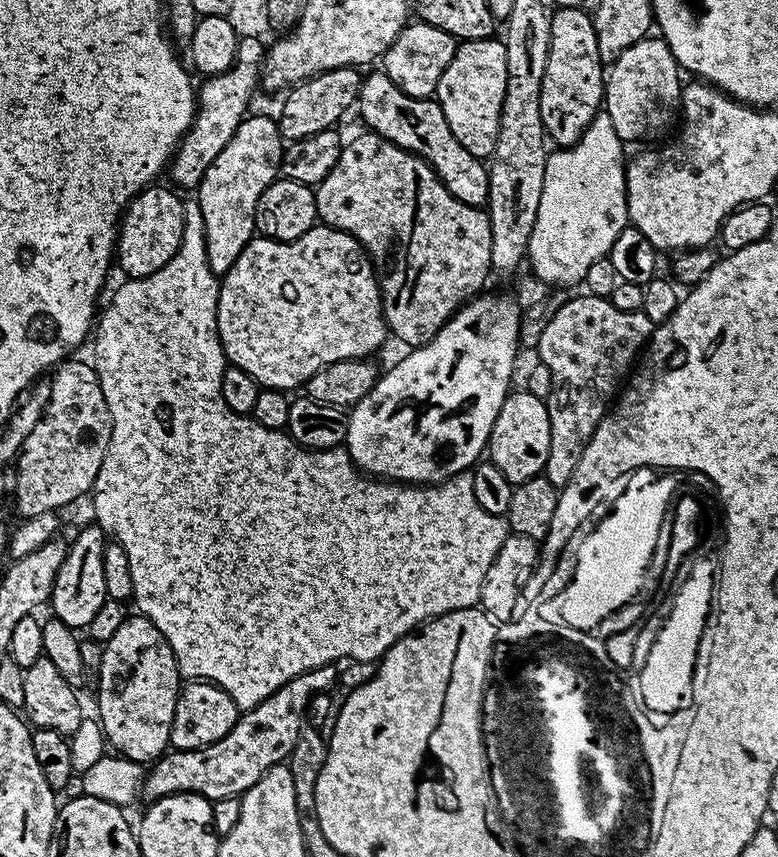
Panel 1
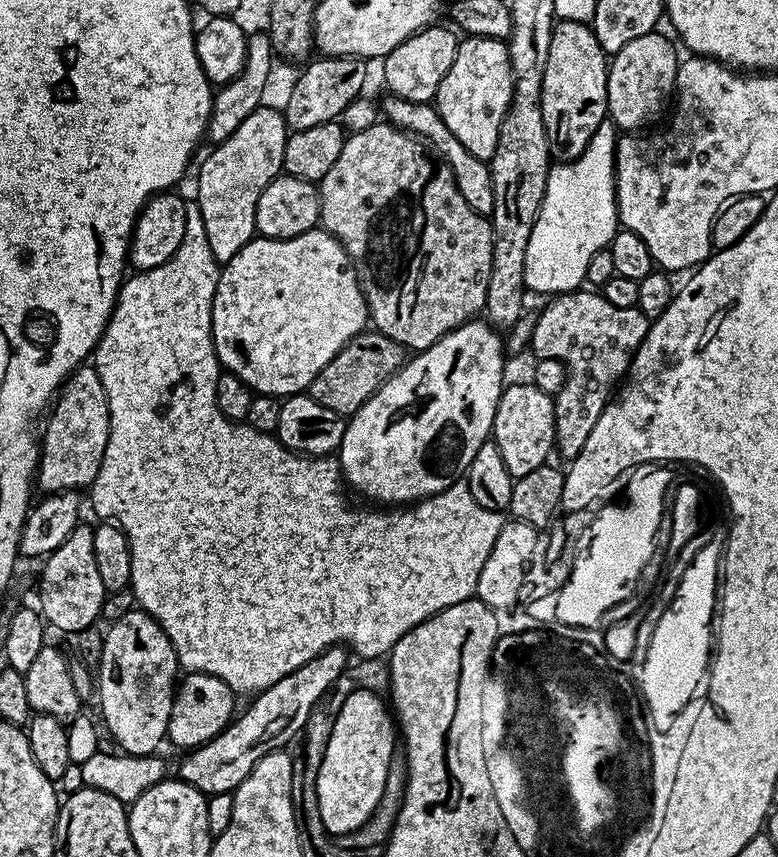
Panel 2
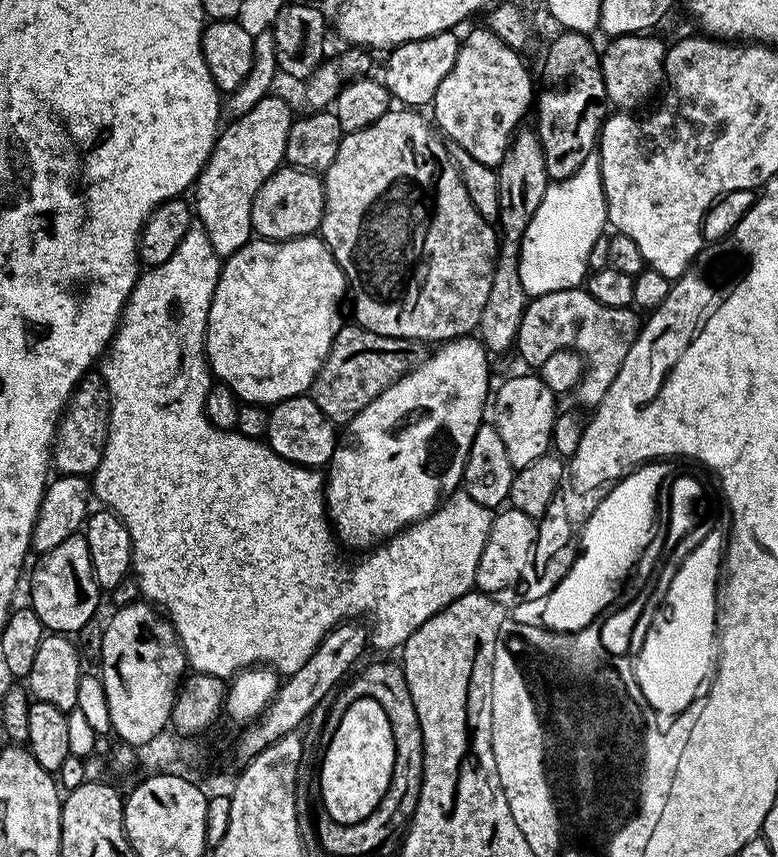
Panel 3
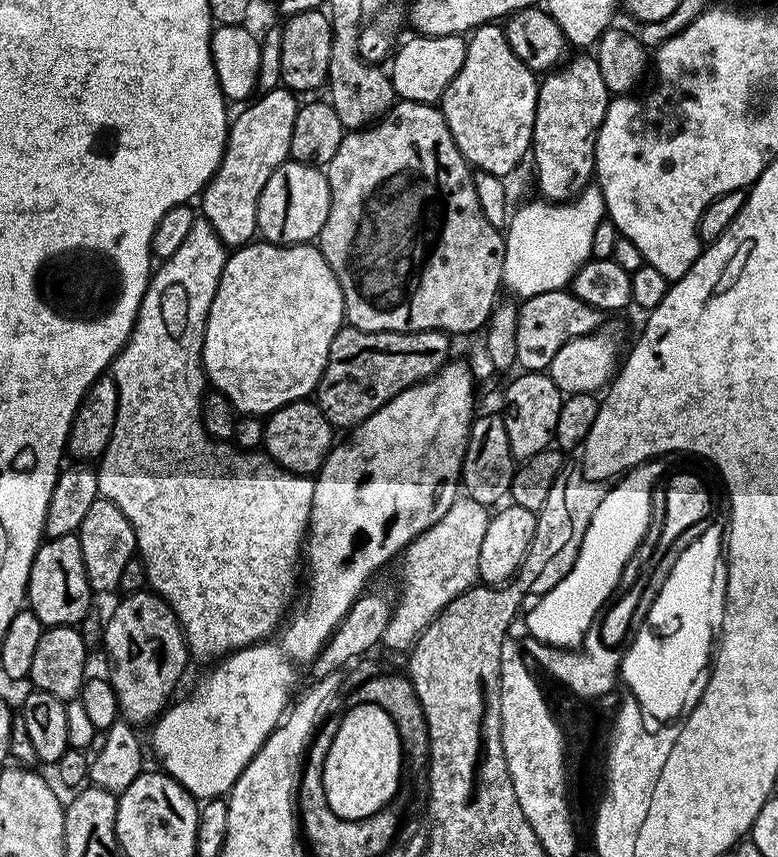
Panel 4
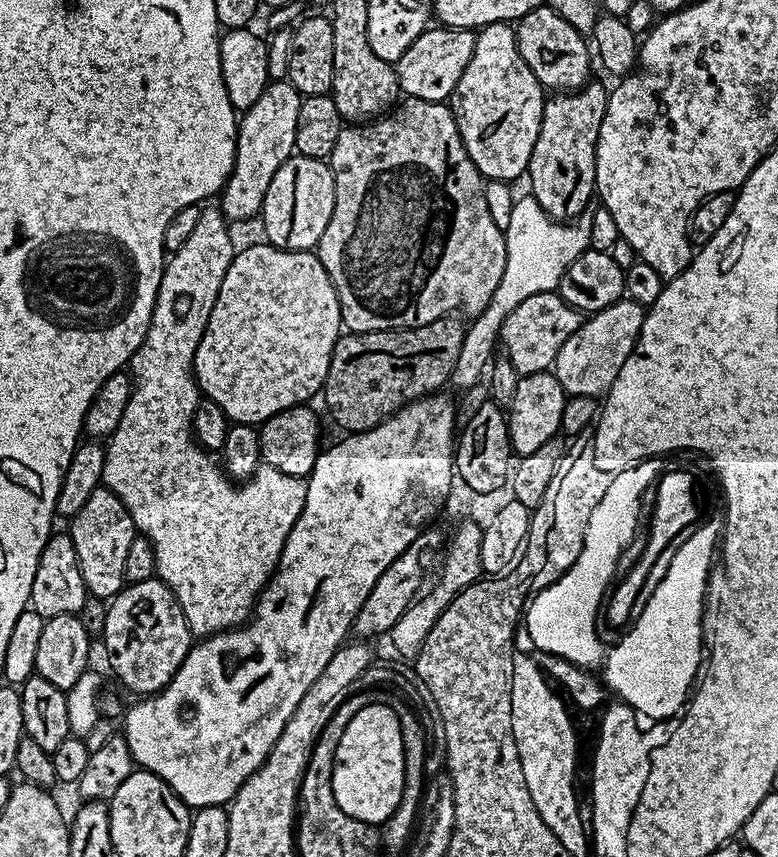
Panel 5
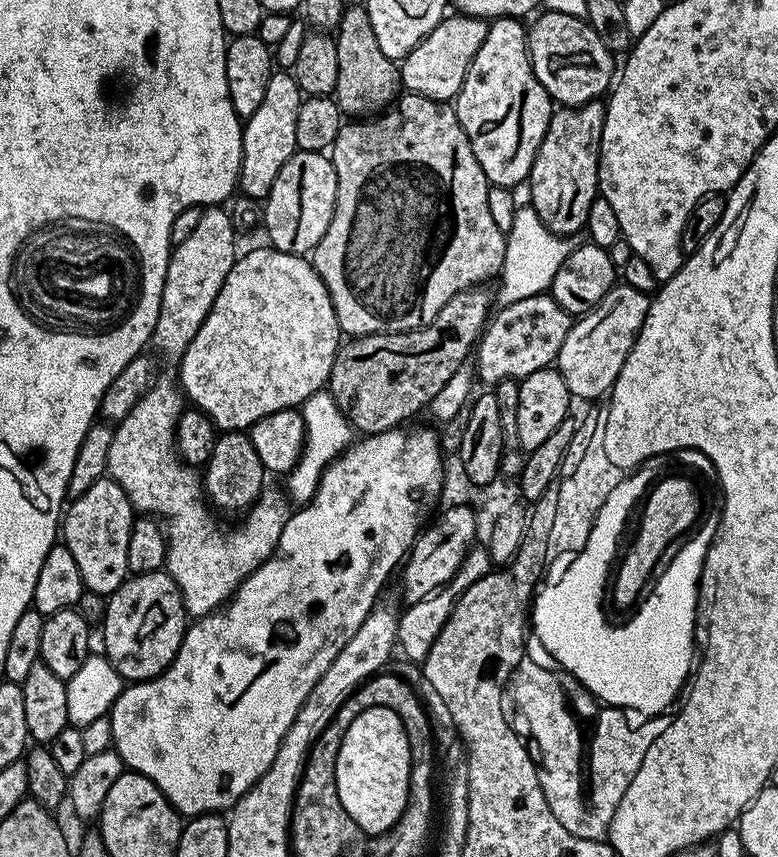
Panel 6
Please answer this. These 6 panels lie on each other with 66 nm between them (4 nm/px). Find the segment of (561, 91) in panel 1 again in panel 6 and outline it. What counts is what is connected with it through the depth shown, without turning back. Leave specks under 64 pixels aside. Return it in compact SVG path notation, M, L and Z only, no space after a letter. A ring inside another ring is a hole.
M603 99L591 100L588 104L560 106L553 111L546 138L542 138L542 146L538 146L526 188L532 191L531 208L554 234L572 238L575 232L585 231L590 202L596 200L600 187L598 166L602 163L600 143L605 122L606 104Z

